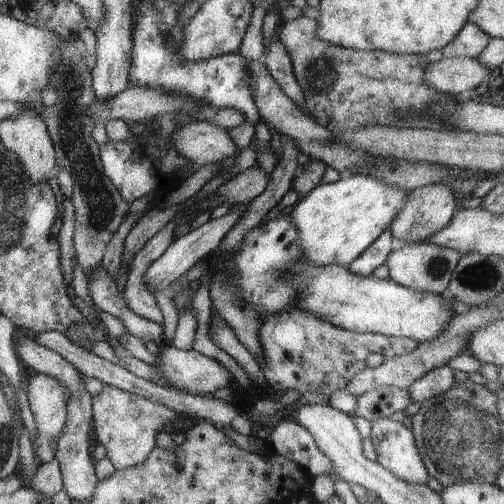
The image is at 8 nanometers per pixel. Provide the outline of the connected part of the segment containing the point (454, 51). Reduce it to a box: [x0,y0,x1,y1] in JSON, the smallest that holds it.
[441,22,491,58]

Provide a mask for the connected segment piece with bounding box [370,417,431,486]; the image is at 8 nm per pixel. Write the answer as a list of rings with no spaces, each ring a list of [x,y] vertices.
[[[390,417],[372,421],[372,444],[378,455],[377,463],[390,470],[406,484],[427,484],[431,479],[415,444],[412,429]]]

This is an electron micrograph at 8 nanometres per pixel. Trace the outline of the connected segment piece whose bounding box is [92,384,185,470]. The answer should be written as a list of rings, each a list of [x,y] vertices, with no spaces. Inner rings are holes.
[[[110,384],[102,386],[102,391],[92,398],[93,428],[98,441],[108,451],[107,457],[117,470],[142,464],[156,447],[155,440],[159,432],[170,429],[175,420],[182,419],[182,415],[185,415],[184,412],[178,414],[160,402],[152,402]]]

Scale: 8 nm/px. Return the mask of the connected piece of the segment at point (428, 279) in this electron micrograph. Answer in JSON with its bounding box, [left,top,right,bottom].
[385,242,462,295]

